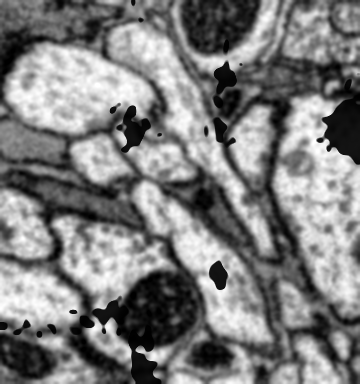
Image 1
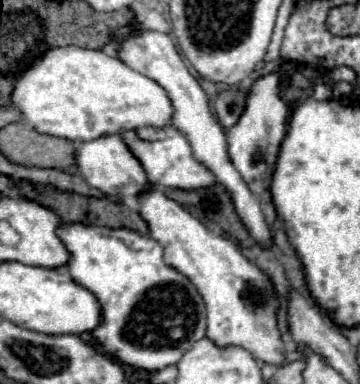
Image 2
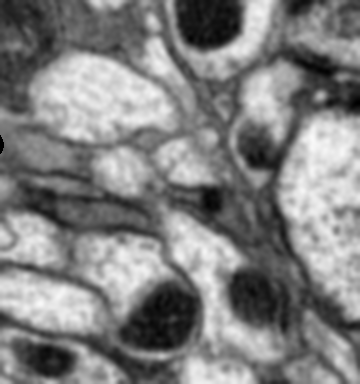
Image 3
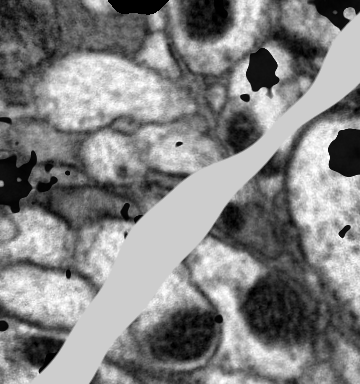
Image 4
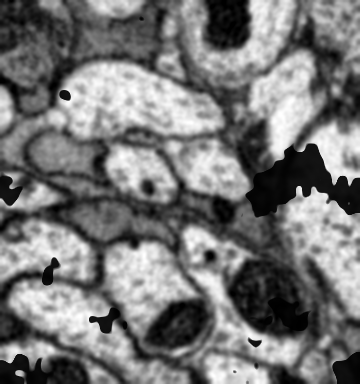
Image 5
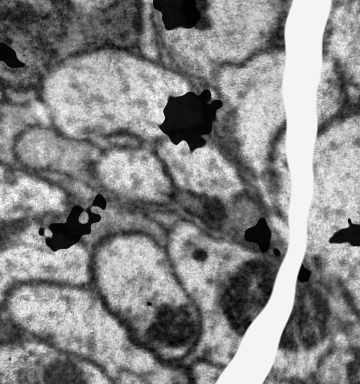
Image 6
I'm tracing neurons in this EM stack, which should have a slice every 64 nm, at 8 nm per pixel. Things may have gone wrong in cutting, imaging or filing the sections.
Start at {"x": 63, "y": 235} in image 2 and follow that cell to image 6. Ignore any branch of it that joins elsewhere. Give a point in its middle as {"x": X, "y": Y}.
{"x": 131, "y": 272}

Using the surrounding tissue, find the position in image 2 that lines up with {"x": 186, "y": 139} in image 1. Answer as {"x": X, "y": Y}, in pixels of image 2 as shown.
{"x": 190, "y": 139}

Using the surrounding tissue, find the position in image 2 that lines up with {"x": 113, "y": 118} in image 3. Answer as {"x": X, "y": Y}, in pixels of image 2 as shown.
{"x": 110, "y": 115}

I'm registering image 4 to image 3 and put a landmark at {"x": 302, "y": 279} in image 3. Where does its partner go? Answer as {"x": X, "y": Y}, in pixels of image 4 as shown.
{"x": 317, "y": 289}

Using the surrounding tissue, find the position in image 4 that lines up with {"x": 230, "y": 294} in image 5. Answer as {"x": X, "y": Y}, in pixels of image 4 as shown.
{"x": 241, "y": 309}

